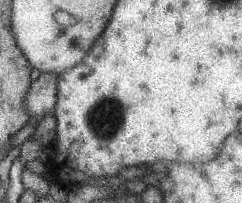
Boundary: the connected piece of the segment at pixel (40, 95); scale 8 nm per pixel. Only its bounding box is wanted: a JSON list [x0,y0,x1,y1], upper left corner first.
[24,73,57,122]

